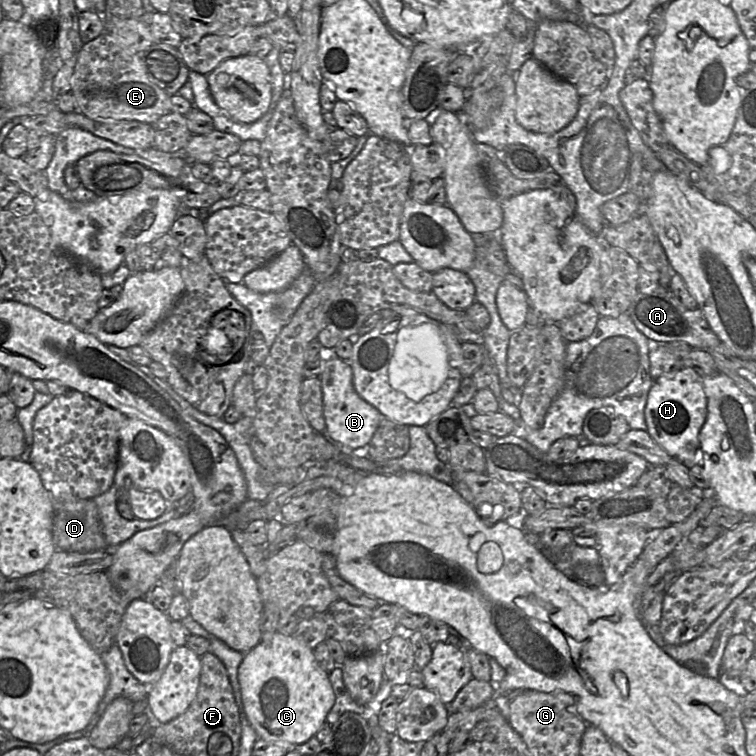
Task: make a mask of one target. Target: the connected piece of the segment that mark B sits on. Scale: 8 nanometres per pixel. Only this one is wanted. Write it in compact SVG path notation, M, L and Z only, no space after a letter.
M337 356L332 357L326 362L325 370L320 378L326 422L324 434L332 442L340 442L352 451L367 446L385 417L356 392L351 365Z

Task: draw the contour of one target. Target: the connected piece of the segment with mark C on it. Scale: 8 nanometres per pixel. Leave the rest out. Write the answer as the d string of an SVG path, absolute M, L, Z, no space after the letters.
M279 631L263 633L262 640L245 654L239 667L238 680L248 720L259 739L268 741L287 741L293 745L307 742L322 728L336 700L329 673L319 666L314 650L294 635L285 635Z

